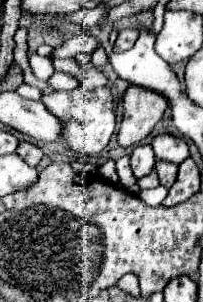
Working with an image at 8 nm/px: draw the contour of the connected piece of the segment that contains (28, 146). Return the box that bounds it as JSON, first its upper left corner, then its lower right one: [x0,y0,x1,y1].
[17,141,43,167]

